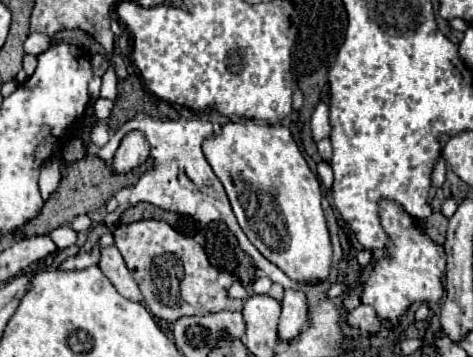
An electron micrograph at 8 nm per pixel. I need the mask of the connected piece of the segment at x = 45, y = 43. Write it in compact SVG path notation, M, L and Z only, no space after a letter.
M30 34L28 40L24 42L24 52L25 54L38 56L38 54L42 54L48 46L50 46L50 38L48 38L48 36L44 36L44 34Z

